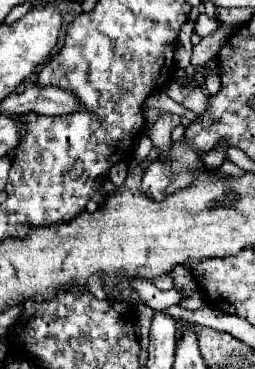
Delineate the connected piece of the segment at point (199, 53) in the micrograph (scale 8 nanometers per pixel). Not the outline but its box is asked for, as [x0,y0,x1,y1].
[191,26,237,68]

